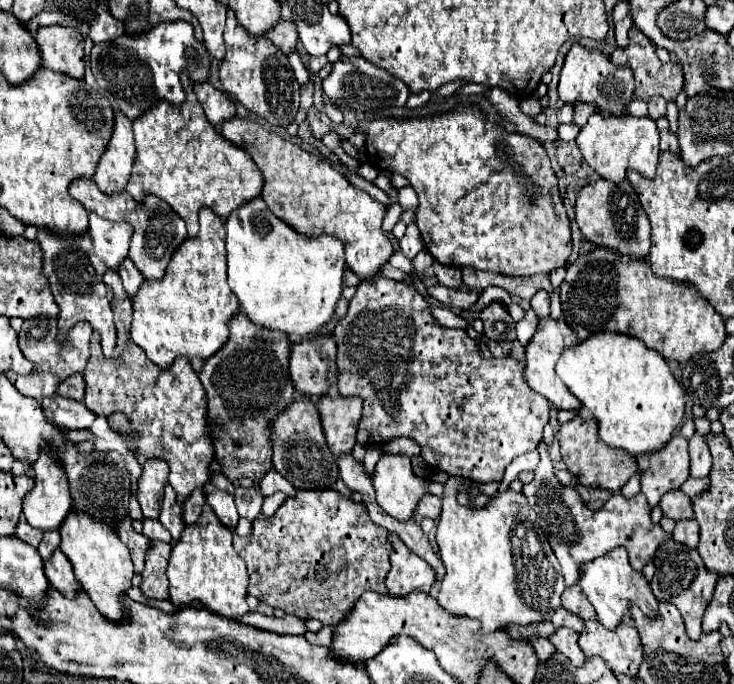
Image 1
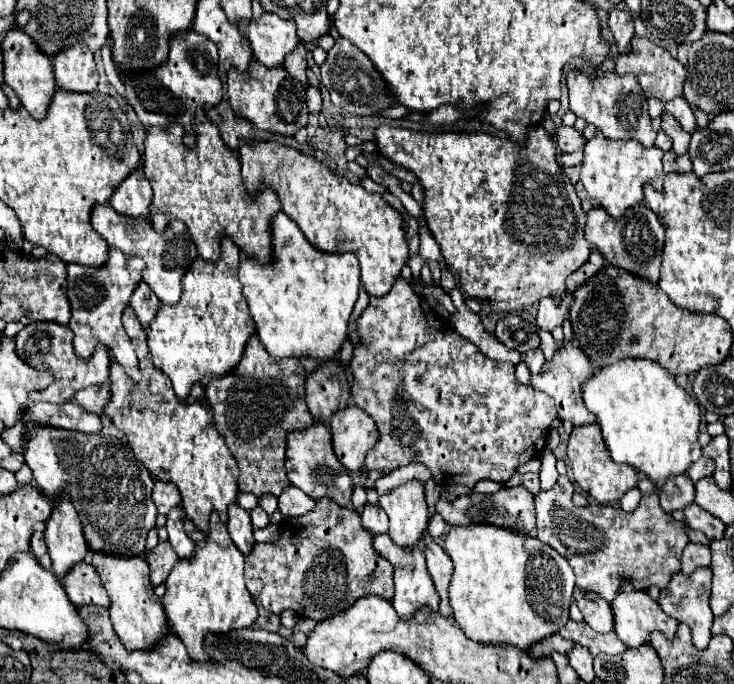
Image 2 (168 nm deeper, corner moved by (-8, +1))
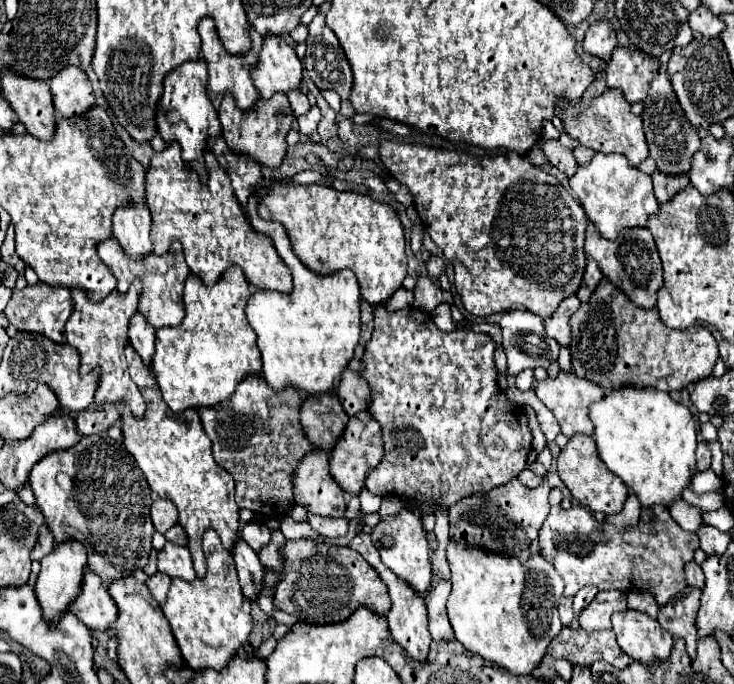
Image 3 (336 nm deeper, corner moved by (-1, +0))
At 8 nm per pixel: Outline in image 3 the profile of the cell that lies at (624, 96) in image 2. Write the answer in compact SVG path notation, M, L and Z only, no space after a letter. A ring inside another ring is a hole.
M606 89L600 97L592 99L590 107L586 111L582 111L580 115L568 117L566 111L562 111L562 121L564 121L564 129L572 137L576 137L582 145L588 145L594 151L622 153L628 157L630 165L634 165L634 167L638 167L648 157L648 145L646 145L646 137L644 137L642 119L634 117L630 113L630 103L618 89Z

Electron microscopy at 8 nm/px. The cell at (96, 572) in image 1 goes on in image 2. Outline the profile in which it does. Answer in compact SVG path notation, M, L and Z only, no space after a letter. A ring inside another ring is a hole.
M93 554L91 562L97 568L101 582L111 598L111 624L119 640L127 650L153 650L165 634L169 634L169 624L161 602L157 600L153 586L149 582L149 566L143 558L119 558L109 554Z

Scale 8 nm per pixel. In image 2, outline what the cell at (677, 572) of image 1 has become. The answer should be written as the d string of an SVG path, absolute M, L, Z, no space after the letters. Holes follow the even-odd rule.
M697 568L689 576L685 576L683 572L675 574L671 584L665 590L661 590L661 596L659 596L659 606L663 608L663 612L667 616L675 618L677 622L683 622L691 628L693 644L699 650L707 648L707 644L711 640L713 614L711 614L711 608L709 608L709 596L711 596L711 568Z

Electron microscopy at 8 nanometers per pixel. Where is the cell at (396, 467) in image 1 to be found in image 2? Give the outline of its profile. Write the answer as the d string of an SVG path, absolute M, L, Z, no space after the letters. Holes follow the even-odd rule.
M417 480L401 484L393 492L381 496L381 508L389 516L387 534L393 544L405 550L417 548L429 522L423 484Z

